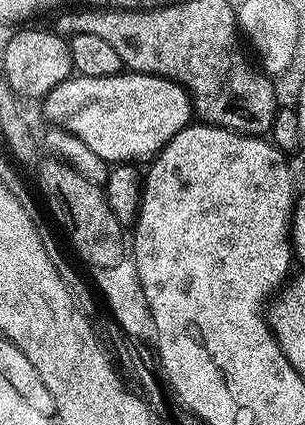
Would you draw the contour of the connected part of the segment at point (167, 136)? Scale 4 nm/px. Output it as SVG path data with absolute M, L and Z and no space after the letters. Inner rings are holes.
M135 72L70 77L55 86L42 105L53 127L78 136L90 152L109 164L147 163L194 118L192 98L185 86L172 78Z

